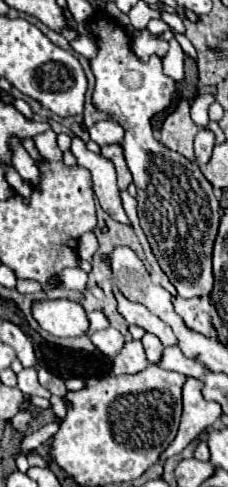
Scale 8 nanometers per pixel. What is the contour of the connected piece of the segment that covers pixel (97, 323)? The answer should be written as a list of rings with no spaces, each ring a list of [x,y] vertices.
[[[95,310],[95,312],[91,312],[91,314],[89,314],[89,322],[91,322],[91,328],[89,328],[89,332],[91,332],[91,334],[109,326],[107,316],[105,316],[103,312],[99,312],[99,310]]]

